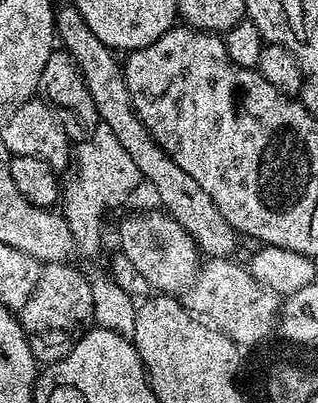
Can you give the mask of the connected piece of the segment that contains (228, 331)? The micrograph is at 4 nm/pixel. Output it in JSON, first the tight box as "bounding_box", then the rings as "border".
{"bounding_box":[183,258,279,349],"border":[[[233,258],[206,259],[200,265],[196,280],[185,289],[183,303],[194,316],[213,325],[242,349],[253,348],[260,340],[268,338],[272,328],[274,331],[279,320],[279,298],[255,282],[244,263],[235,261]]]}

